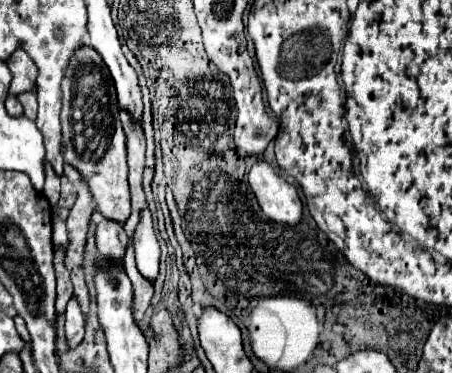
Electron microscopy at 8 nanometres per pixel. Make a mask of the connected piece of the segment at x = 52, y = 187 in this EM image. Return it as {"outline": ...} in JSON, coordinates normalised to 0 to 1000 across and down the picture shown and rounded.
{"outline":[[[100,432],[100,488],[93,517],[100,523],[111,550],[122,552],[133,531],[133,475],[122,469],[113,440],[106,432]]]}

